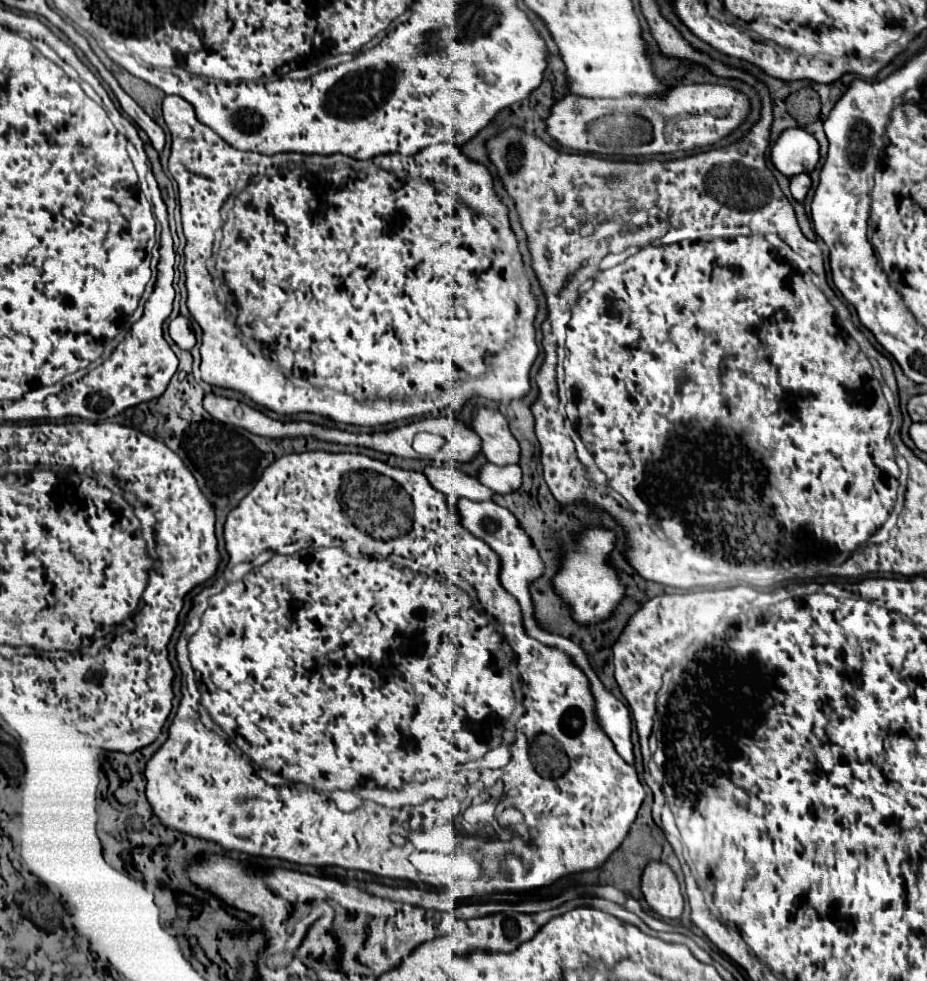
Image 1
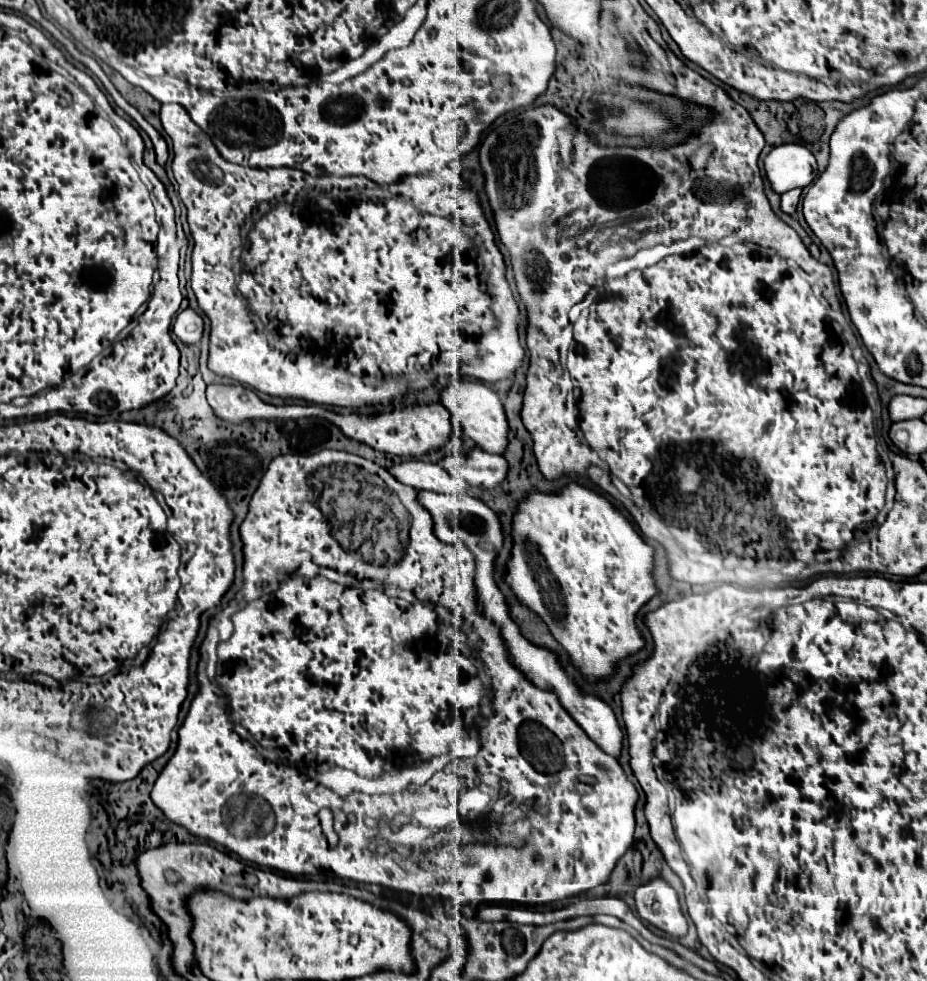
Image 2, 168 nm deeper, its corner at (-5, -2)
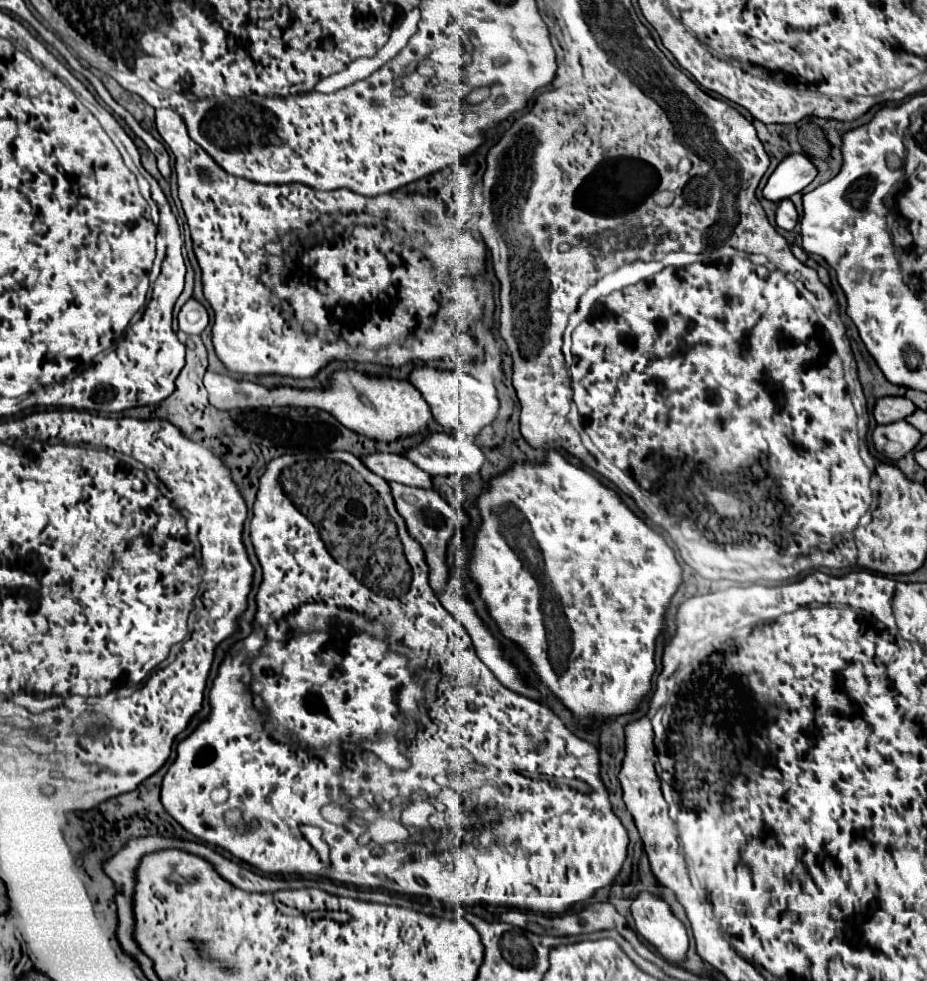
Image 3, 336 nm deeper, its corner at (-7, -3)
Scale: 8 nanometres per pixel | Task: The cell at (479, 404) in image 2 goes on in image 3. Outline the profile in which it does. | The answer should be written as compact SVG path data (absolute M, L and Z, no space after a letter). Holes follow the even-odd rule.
M419 366L409 374L409 382L421 392L423 400L429 404L433 418L445 426L453 428L455 432L477 436L481 432L493 434L493 420L499 410L499 400L493 384L481 384L473 376L465 374L463 370L435 370L429 366Z

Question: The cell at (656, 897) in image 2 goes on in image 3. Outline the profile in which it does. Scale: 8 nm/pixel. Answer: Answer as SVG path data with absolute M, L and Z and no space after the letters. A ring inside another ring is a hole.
M641 892L631 904L631 914L635 920L635 932L655 946L667 962L677 964L687 958L687 930L673 916L665 900L649 892Z

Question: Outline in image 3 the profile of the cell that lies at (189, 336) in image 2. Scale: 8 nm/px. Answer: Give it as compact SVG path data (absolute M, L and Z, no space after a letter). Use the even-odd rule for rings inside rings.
M189 298L181 308L177 320L179 320L179 330L187 334L201 334L209 322L209 316L201 302L197 302L195 298Z

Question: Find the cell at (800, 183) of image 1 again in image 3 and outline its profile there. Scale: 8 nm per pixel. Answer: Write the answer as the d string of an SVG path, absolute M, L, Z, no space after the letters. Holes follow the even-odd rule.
M783 200L779 202L779 208L777 208L777 226L783 228L783 230L793 230L797 224L797 210L793 206L791 200Z

